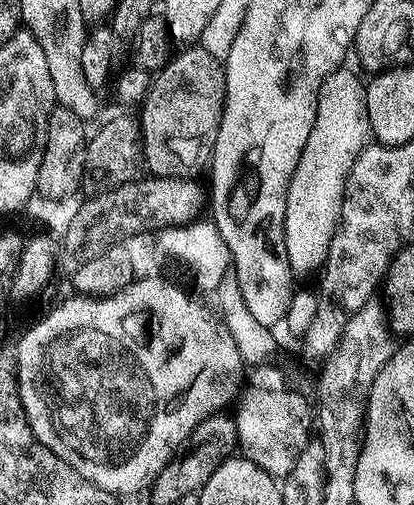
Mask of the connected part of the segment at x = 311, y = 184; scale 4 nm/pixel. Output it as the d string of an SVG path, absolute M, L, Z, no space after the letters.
M349 67L340 68L328 75L320 87L316 123L312 123L308 143L304 143L304 151L300 151L300 163L296 163L296 171L288 187L284 247L288 247L288 263L295 278L317 274L325 266L330 244L342 219L344 187L352 171L352 163L356 163L360 151L371 141L363 78L358 78Z

